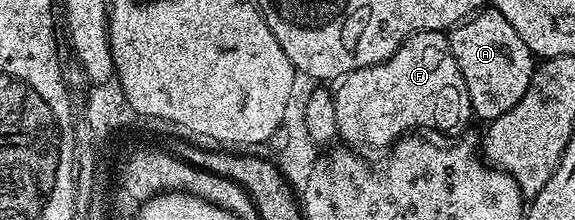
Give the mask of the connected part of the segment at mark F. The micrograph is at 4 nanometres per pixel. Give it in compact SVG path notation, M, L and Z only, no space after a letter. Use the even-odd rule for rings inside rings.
M444 32L414 34L404 41L403 46L390 59L374 66L359 68L343 77L335 85L334 95L339 139L345 145L359 146L361 149L384 147L387 149L401 136L413 130L424 130L420 128L437 128L440 132L456 132L459 128L466 127L468 119L473 119L474 116L470 94L462 78L462 70L458 70L458 62L454 62L454 54L450 50L448 38Z

